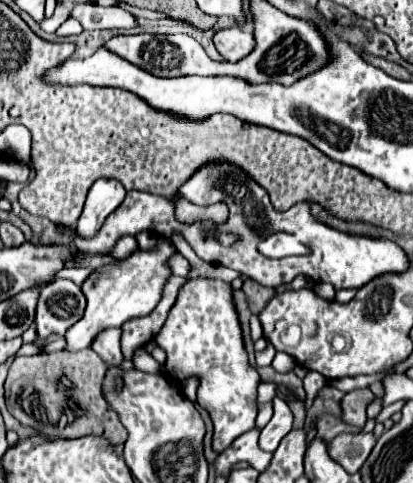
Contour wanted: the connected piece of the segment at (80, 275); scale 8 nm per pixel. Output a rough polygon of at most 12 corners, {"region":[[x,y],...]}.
{"region":[[90,267],[64,268],[53,280],[65,278],[82,285]]}

